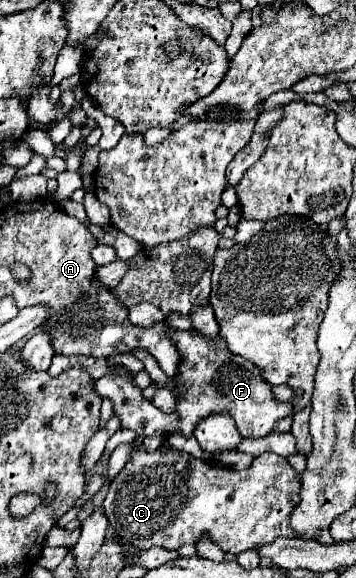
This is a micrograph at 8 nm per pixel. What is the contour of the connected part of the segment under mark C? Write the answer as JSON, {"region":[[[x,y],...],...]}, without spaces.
{"region":[[[139,446],[133,448],[127,464],[123,466],[123,470],[115,476],[115,480],[109,484],[109,492],[105,496],[105,502],[103,502],[103,510],[105,510],[105,516],[109,520],[109,524],[113,526],[113,530],[117,532],[119,540],[127,546],[133,546],[133,548],[141,548],[141,550],[149,550],[151,546],[159,546],[159,548],[165,548],[165,550],[179,550],[183,544],[197,544],[205,534],[209,536],[209,540],[213,544],[217,544],[223,552],[231,552],[231,554],[239,554],[243,550],[251,550],[251,548],[259,548],[263,544],[271,544],[275,538],[295,538],[295,530],[291,530],[291,524],[289,524],[289,516],[291,516],[291,510],[295,510],[295,506],[299,504],[299,480],[297,480],[297,474],[295,470],[291,468],[291,464],[283,458],[283,456],[277,456],[273,452],[265,452],[261,456],[257,456],[251,464],[251,468],[247,470],[231,470],[231,468],[223,468],[219,464],[211,464],[211,462],[203,462],[203,460],[197,460],[197,458],[191,458],[189,454],[183,454],[183,452],[177,452],[177,450],[167,450],[163,452],[161,448],[157,448],[155,452],[147,452],[147,450],[141,450]]]}

